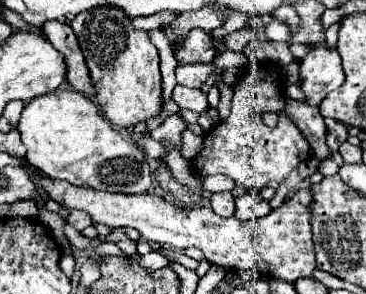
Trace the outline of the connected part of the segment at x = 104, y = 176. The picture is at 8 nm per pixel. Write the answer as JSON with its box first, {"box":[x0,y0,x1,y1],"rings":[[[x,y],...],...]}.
{"box":[18,91,152,193],"rings":[[[54,91],[48,95],[40,95],[26,103],[18,129],[22,133],[22,141],[28,147],[26,161],[42,171],[50,179],[64,179],[78,187],[88,187],[94,191],[110,191],[110,193],[146,193],[152,187],[150,165],[134,141],[126,141],[112,125],[100,115],[98,107],[76,91]]]}

